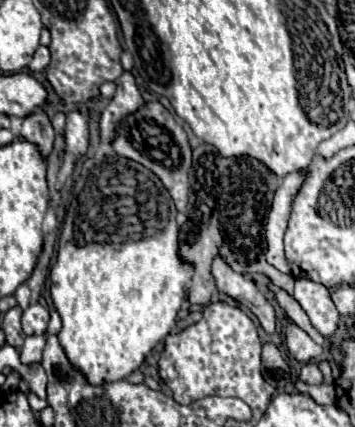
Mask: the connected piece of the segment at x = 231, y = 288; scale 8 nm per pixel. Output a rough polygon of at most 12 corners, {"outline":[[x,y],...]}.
{"outline":[[221,256],[213,260],[215,284],[275,330],[275,310],[251,278],[233,272]]}

